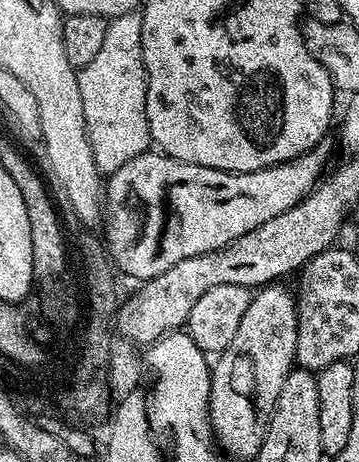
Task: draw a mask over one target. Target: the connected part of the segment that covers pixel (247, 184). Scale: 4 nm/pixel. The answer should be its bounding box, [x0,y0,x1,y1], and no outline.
[102,143,329,283]

